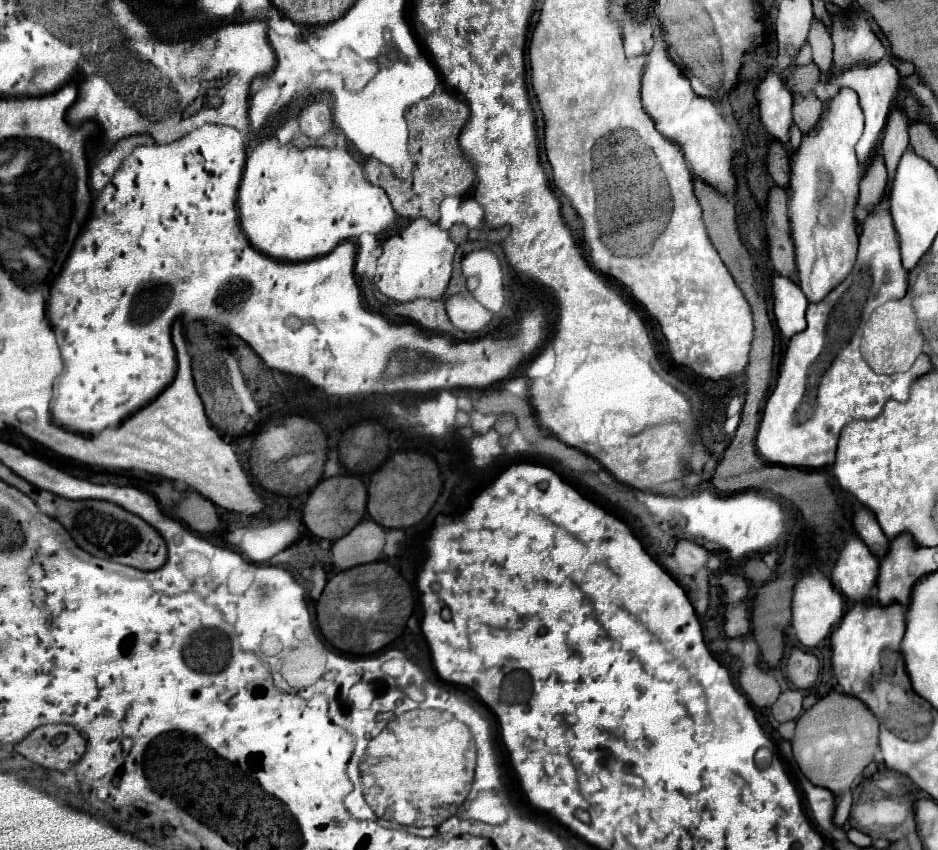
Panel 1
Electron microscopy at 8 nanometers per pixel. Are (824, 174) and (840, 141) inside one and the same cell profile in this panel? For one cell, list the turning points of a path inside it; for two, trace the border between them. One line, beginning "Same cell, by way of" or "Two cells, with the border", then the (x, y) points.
Same cell, by way of (828, 155)

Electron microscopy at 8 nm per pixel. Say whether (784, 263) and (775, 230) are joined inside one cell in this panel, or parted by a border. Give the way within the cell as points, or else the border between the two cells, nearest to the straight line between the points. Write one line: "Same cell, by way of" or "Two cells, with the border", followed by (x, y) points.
Same cell, by way of (778, 257)

